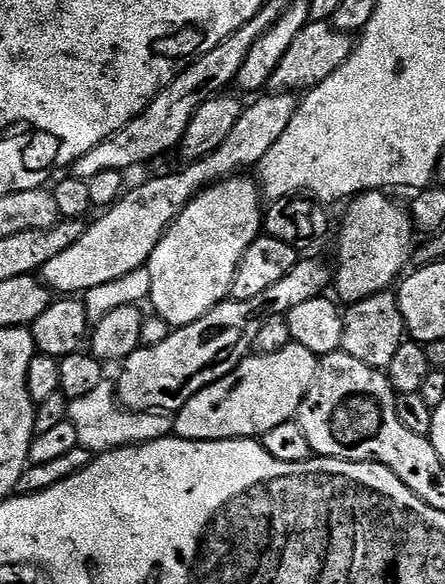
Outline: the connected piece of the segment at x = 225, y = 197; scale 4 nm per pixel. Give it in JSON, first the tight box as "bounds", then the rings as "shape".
{"bounds":[146,175,262,327],"shape":[[[248,175],[225,177],[223,181],[218,181],[216,184],[208,186],[207,189],[203,189],[201,193],[197,193],[195,197],[192,197],[186,203],[184,209],[173,219],[171,225],[165,230],[164,237],[157,242],[152,254],[148,257],[146,266],[150,271],[150,304],[156,308],[157,315],[168,324],[168,327],[179,327],[194,323],[198,319],[202,319],[202,315],[206,315],[215,305],[229,300],[232,284],[234,283],[234,271],[238,271],[238,263],[242,259],[246,247],[250,247],[250,243],[254,243],[254,239],[261,236],[262,233],[262,206],[260,207],[260,201],[262,202],[260,186],[253,178],[251,181]]]}

